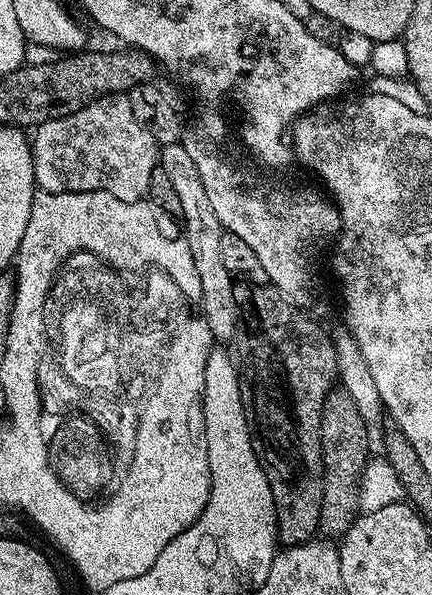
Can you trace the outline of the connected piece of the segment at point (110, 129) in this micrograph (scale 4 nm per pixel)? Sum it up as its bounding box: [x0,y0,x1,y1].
[33,94,160,202]

